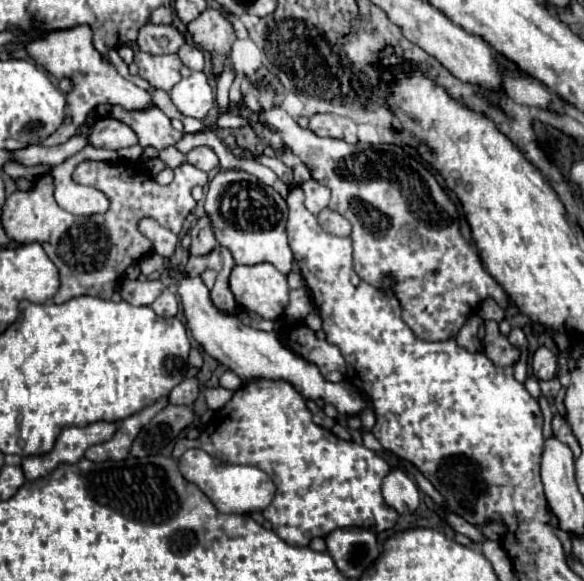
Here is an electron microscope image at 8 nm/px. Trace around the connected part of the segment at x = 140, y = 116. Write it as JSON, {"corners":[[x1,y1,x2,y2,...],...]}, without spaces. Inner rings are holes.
{"corners":[[99,105,95,111,89,113,87,125,91,125,95,119,101,117,113,117,123,123,127,123,139,137,141,147,155,147,157,151,163,151,171,145,177,145,183,139,183,131,175,131,171,127,169,117,159,107,149,107,143,111,125,111,121,107,111,105]]}

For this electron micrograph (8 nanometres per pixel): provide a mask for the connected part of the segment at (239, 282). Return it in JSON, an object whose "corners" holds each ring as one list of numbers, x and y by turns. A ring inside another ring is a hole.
{"corners":[[271,263,235,265,229,277,229,289,241,307,265,319,281,317,289,297,287,277]]}

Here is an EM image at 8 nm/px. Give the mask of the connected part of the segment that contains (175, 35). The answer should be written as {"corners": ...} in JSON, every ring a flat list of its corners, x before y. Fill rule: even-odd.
{"corners":[[145,25,139,31,139,49,153,55,165,55,165,53,177,53,179,47,185,43,185,35,175,25]]}

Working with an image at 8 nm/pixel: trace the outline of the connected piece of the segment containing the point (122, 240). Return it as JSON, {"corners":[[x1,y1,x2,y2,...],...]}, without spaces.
{"corners":[[105,161,79,163,73,171,73,179,81,185,91,185,99,189,111,201,107,213,99,215,99,221,95,221,97,217,67,215,67,211,63,211,53,199,53,179,49,175,39,177,29,191,11,193,1,215,1,223,9,239,17,243,41,243,49,259,59,269,61,285,57,295,53,297,55,303,65,303,81,295,111,299,119,279,123,279,125,275,125,269,153,249,151,241,137,231,137,221,147,215,157,219,163,227,179,233,185,217,195,207,195,199,191,195,193,187,205,187,209,183,207,173,189,163,177,167,175,179,165,187,157,185,145,171,135,165,131,169]]}

